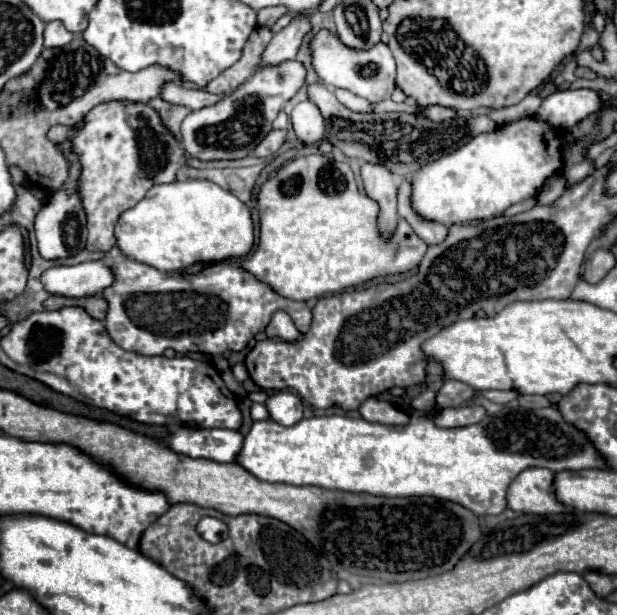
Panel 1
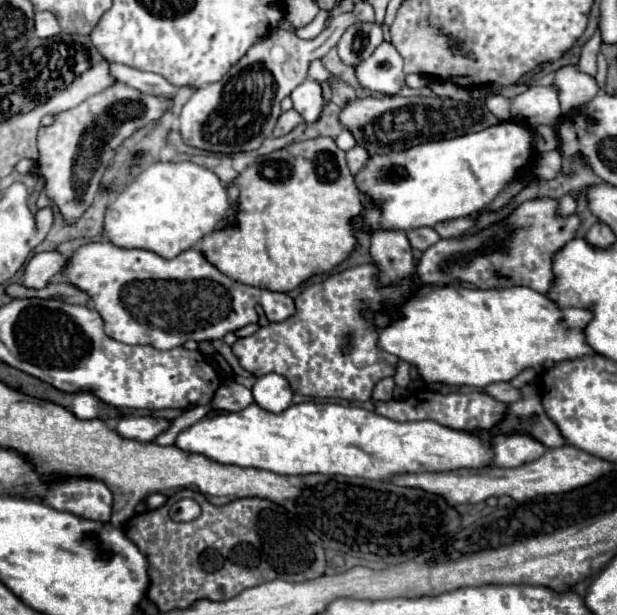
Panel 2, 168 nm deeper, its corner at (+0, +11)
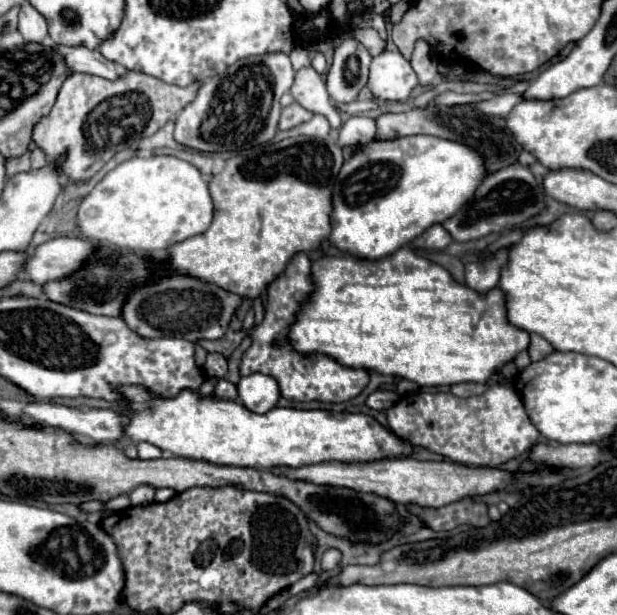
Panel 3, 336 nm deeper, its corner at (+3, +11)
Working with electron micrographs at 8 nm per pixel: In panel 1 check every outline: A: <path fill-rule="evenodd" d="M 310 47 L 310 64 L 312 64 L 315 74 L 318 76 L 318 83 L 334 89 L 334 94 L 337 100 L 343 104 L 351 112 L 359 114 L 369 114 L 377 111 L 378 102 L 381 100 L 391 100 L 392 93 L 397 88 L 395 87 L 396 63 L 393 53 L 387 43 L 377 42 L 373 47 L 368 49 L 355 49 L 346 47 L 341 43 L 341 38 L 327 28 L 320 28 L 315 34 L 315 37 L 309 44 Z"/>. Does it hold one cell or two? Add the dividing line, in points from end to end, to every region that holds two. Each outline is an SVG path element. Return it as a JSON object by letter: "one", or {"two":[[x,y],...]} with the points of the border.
{"A":{"two":[[334,89],[338,87],[348,89],[360,97],[365,97],[376,106]]}}

